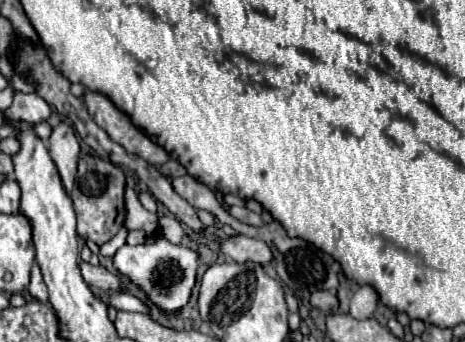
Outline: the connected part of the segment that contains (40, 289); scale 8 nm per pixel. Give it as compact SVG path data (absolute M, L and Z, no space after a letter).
M33 265L33 269L31 269L31 281L27 285L27 291L29 291L29 295L33 299L37 299L41 303L47 303L47 297L49 297L47 295L47 285L45 285L43 275L41 275L41 269L37 265Z

